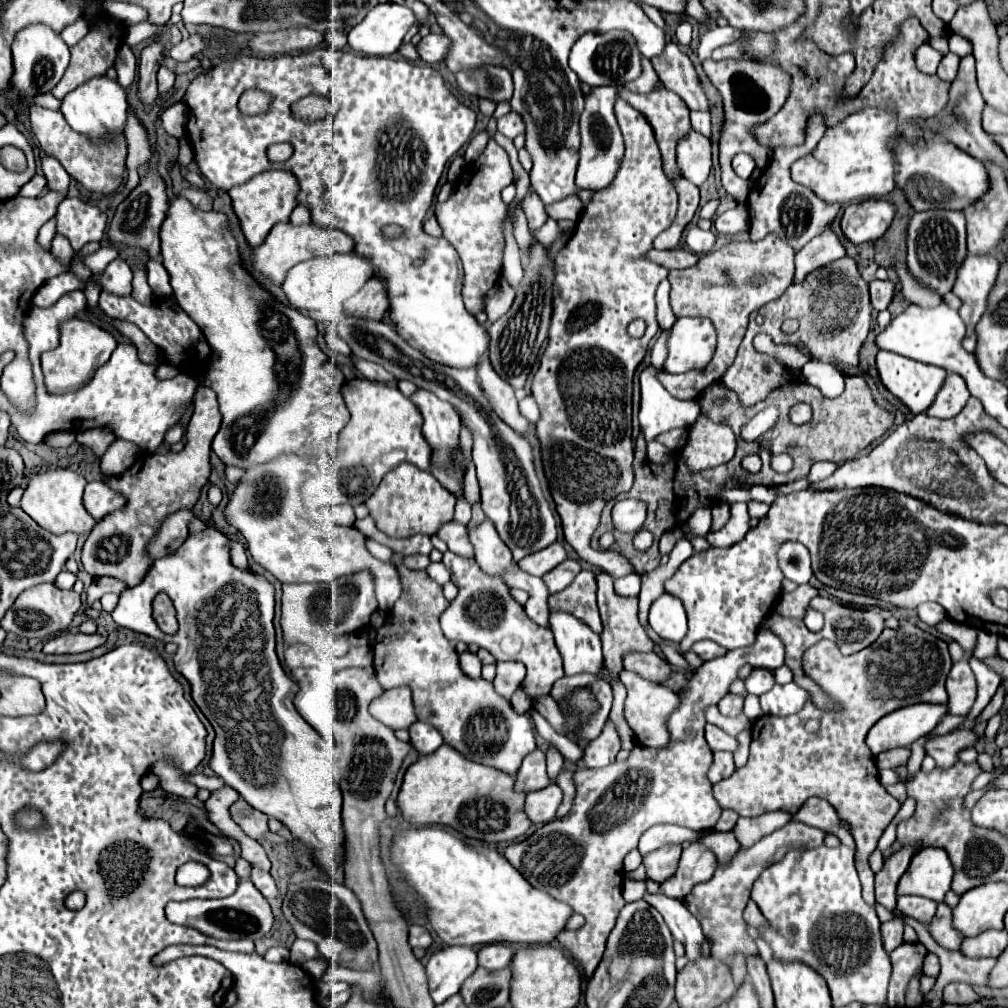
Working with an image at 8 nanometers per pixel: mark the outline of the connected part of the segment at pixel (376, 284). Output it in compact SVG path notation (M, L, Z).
M379 279L367 281L367 285L363 285L361 291L355 293L343 305L345 315L363 317L363 319L371 319L371 321L381 321L387 307L389 307L387 293L385 293L385 287L383 287L383 283Z

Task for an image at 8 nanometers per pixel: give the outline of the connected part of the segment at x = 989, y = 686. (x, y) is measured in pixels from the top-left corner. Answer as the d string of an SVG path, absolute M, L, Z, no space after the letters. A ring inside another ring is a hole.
M973 657L973 659L969 661L969 665L971 665L977 681L977 699L975 699L977 703L975 703L975 707L971 707L971 713L965 715L965 721L963 721L957 729L973 729L973 727L975 727L977 717L979 717L979 715L983 713L983 709L989 705L991 697L995 695L999 683L1001 683L1001 677L999 677L991 667L983 665L983 661L979 661L979 659Z

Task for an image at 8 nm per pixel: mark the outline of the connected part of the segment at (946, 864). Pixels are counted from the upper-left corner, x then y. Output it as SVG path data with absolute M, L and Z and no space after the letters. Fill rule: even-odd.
M925 847L923 851L915 853L915 857L911 859L909 869L903 873L897 885L897 895L921 895L941 903L945 893L951 889L951 877L953 877L953 867L947 853L937 847Z

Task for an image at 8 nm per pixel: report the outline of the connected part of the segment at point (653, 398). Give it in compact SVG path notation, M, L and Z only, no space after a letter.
M647 365L641 373L641 411L639 423L645 431L645 439L653 441L655 435L669 429L691 427L699 417L699 405L695 401L679 401L667 393L657 375L663 367Z

